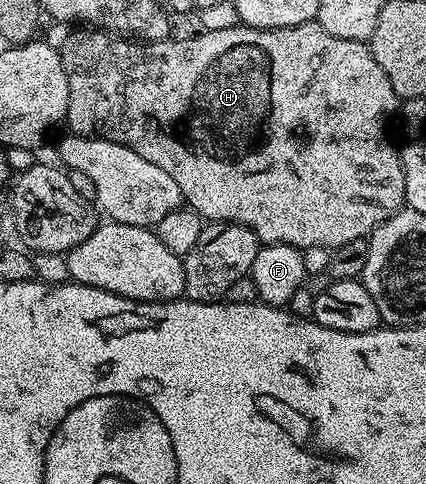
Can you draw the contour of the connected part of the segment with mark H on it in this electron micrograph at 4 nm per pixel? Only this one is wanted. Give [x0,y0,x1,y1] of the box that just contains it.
[58,22,405,250]

